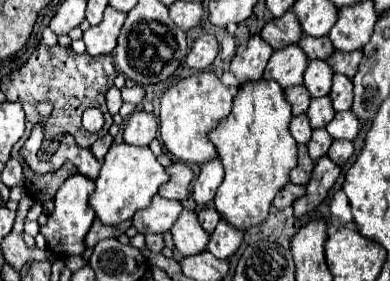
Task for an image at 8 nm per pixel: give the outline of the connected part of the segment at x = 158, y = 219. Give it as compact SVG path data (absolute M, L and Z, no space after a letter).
M154 195L152 205L148 209L138 211L132 217L132 227L136 227L138 233L142 233L142 235L166 233L176 223L180 213L182 213L180 201L172 201L172 199Z

